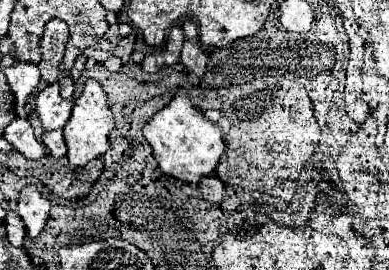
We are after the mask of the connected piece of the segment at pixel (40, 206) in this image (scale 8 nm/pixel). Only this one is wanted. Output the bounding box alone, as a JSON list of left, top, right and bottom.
[17,184,53,238]

